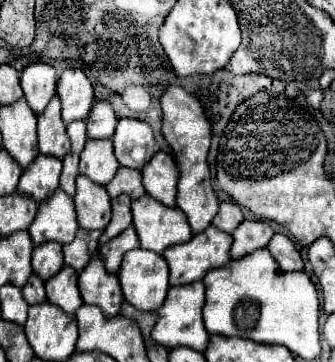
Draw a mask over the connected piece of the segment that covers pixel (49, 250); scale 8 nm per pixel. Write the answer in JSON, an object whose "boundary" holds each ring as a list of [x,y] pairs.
{"boundary":[[[42,243],[40,247],[34,247],[32,269],[42,281],[48,281],[50,277],[54,277],[62,267],[64,267],[62,245]]]}

